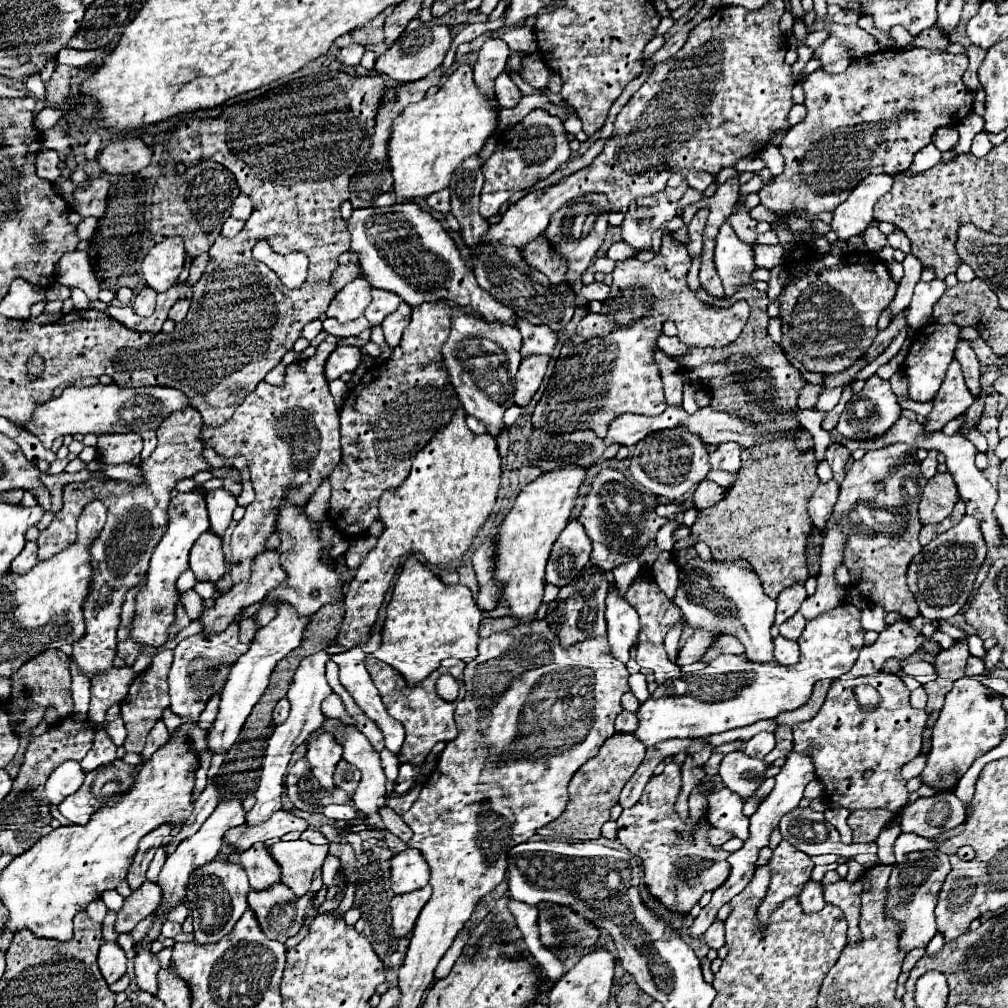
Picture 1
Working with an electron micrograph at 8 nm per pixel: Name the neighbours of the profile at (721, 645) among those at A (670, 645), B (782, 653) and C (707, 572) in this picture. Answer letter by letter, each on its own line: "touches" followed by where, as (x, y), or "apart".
A: apart
B: apart
C: touches (736, 638)

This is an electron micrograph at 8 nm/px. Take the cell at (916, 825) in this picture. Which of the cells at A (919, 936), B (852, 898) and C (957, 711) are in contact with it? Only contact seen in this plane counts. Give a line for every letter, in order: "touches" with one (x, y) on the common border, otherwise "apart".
A: touches (916, 834)
B: apart
C: touches (945, 791)

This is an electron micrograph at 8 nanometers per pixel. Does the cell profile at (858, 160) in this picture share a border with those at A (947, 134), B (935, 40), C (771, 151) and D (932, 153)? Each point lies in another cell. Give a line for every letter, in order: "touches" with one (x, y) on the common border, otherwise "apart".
A: touches (938, 128)
B: touches (928, 48)
C: touches (783, 161)
D: touches (916, 152)

